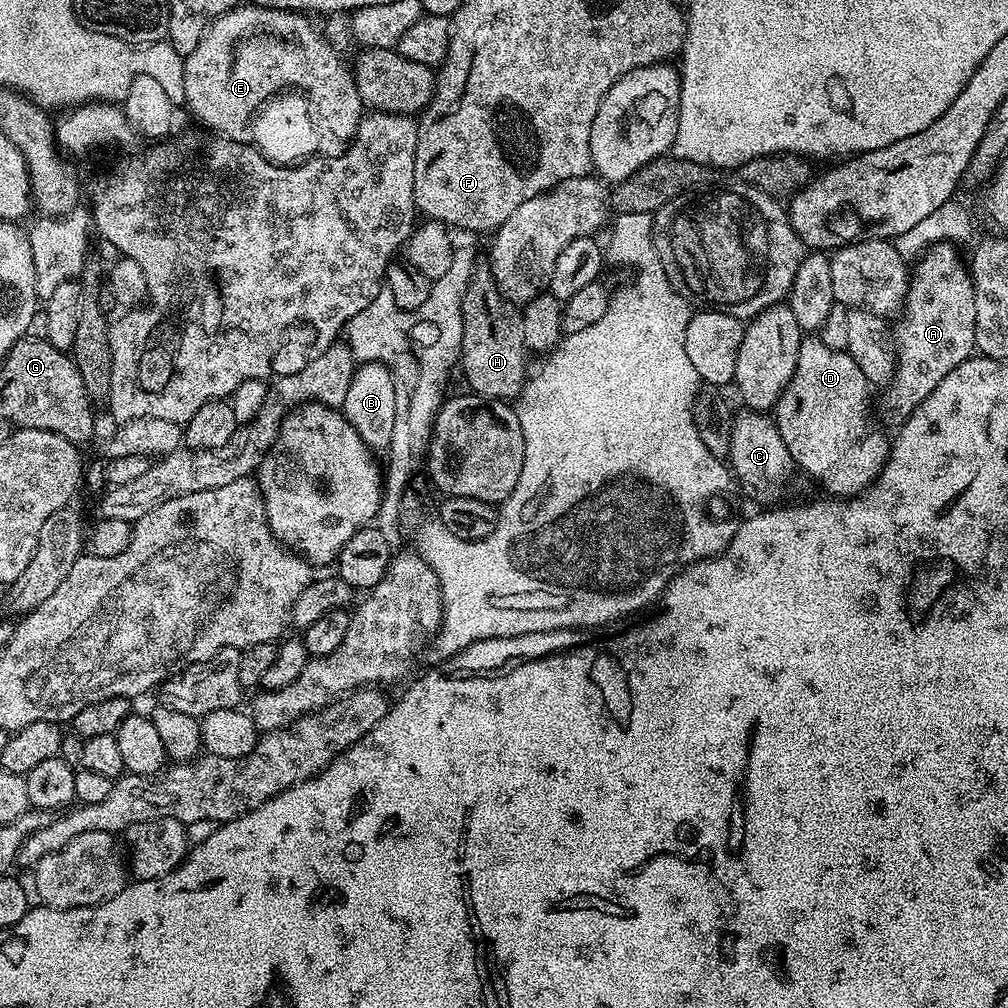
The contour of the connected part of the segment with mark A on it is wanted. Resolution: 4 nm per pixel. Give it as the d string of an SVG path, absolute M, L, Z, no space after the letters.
M936 242L924 252L924 257L911 269L908 281L908 294L904 300L902 315L894 324L894 343L896 345L896 372L892 381L883 389L884 397L880 400L880 416L888 424L899 426L907 420L909 414L920 405L964 360L976 352L974 338L974 286L969 265L956 253L955 243Z

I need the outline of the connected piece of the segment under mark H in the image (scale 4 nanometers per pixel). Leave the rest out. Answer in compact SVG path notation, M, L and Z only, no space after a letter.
M484 266L477 267L462 302L462 342L458 357L459 367L464 367L464 380L475 395L508 402L519 397L523 390L524 367L530 353L524 344L520 314L521 309L497 288L491 271Z

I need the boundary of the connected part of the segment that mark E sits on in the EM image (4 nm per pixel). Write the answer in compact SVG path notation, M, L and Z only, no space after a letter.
M248 2L245 8L243 6L231 8L226 14L222 14L218 19L212 21L207 30L202 34L202 42L198 42L198 46L194 46L194 50L190 50L190 54L184 57L184 104L186 108L189 108L206 127L213 128L216 131L213 133L219 134L223 139L245 141L250 134L248 129L249 124L246 121L248 112L252 108L255 108L256 104L260 103L260 100L264 96L268 96L269 92L272 92L273 89L280 88L280 85L284 84L304 84L304 86L306 84L314 84L316 80L326 78L328 74L334 74L336 72L336 63L342 59L341 53L333 48L321 33L319 36L316 33L315 26L308 20L311 19L307 15L299 12L289 12L286 8L263 8L254 2Z

